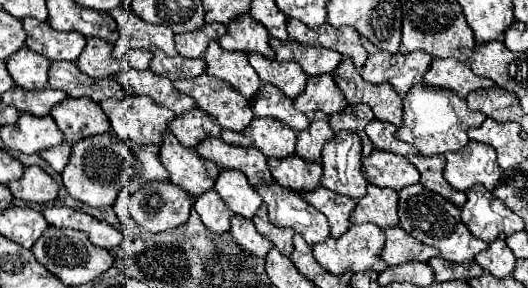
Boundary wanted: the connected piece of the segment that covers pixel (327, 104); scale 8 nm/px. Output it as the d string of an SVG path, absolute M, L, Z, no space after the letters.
M322 74L322 76L310 76L306 82L306 88L302 94L298 94L298 98L294 100L294 106L306 114L312 116L316 110L326 112L328 116L338 114L340 110L344 110L348 106L342 90L334 84L330 74Z

